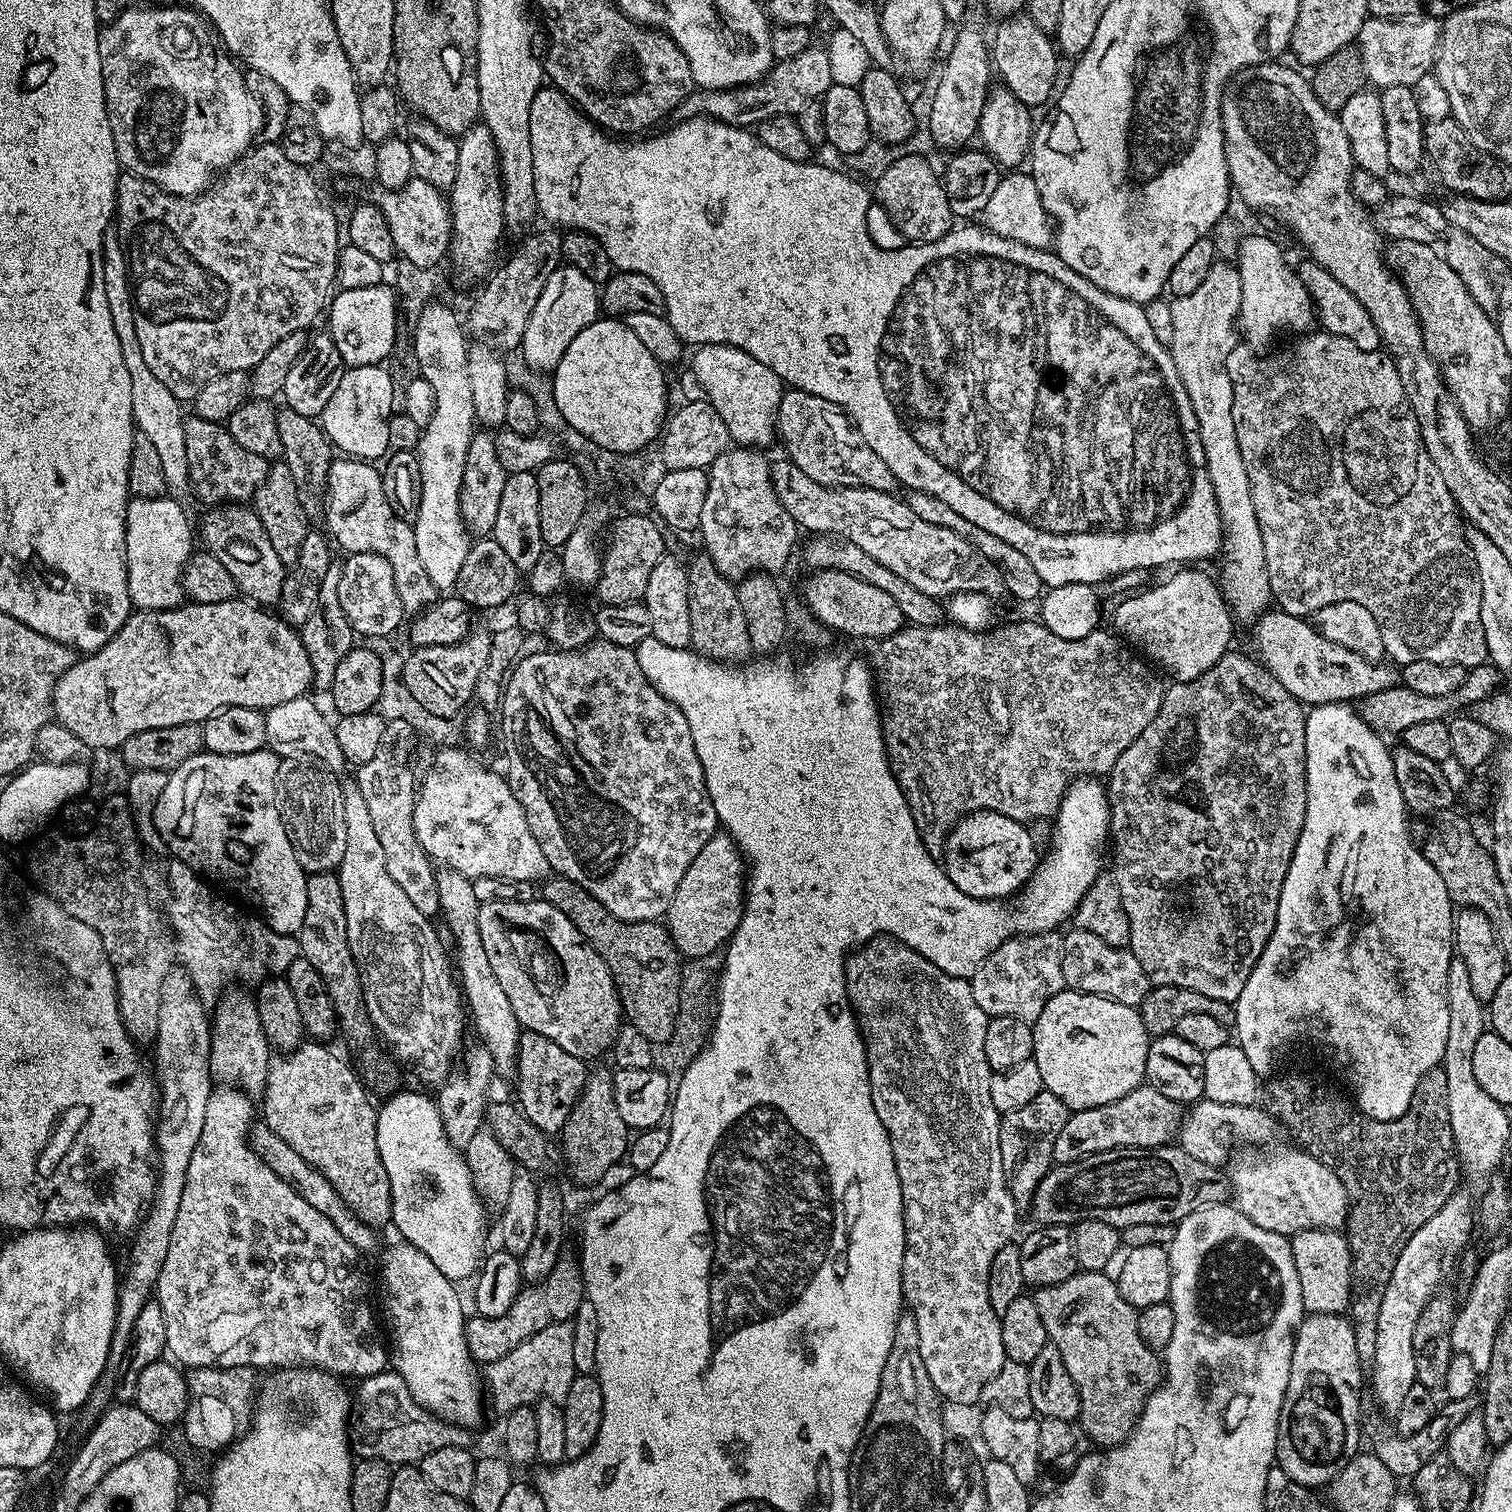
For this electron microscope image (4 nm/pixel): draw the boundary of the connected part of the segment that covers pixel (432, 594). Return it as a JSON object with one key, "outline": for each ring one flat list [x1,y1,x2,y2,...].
{"outline":[[355,458,333,459,322,493,323,520,325,524,323,527,326,529,327,535,335,543,337,540,345,548,345,553,373,552,386,558,386,562,390,562,390,570,394,570,394,586,398,586,398,598,402,598,405,613,415,614,421,608,427,608,437,600,438,590,434,586,434,582,430,582,430,577,426,575,426,569,422,567,422,562,418,558,418,546,414,542,414,527,405,517,400,516,387,501,381,469,375,463]]}

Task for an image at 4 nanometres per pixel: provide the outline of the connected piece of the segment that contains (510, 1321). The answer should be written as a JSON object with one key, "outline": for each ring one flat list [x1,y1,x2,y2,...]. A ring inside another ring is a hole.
{"outline":[[561,1258,544,1280,521,1287,518,1298,514,1298,514,1306,510,1306,502,1318,482,1318,475,1314,467,1317,464,1336,473,1360,487,1366,498,1362,498,1358,506,1358,510,1350,522,1346,522,1342,538,1334,538,1330,546,1330,546,1326,563,1320,571,1321,585,1298,584,1275,580,1273,579,1263,575,1259]]}

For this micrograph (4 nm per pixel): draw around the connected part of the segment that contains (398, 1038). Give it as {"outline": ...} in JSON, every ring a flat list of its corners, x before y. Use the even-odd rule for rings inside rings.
{"outline":[[355,783,344,784,344,805,346,854,342,854,338,875,342,886,342,902,346,902,346,934,350,938,354,962,358,966,368,1021,379,1035,380,1032,384,1035,392,1047,391,1055,405,1069,408,1067,422,1083,439,1086,453,1071,452,1059,455,1056,457,1059,462,1048,460,1039,464,1036,464,1022,466,1026,466,1008,462,1003,461,989,454,979,453,961,449,953,448,956,444,953,444,944,432,926,433,921,424,916,422,910,416,909,414,902,406,898,402,886,390,878,390,870,386,870,386,854,382,854,382,842,378,842,378,834,374,834,374,822,370,822,366,798,362,798]]}

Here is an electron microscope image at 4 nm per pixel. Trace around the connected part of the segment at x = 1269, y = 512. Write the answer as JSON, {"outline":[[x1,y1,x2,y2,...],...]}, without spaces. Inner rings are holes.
{"outline":[[1312,330,1301,335,1293,348,1285,352,1276,352,1273,356,1255,356,1253,349,1247,343,1238,342,1234,350,1226,357,1226,374,1230,374,1230,386,1234,390,1234,434,1238,434,1238,450,1242,450,1242,462,1246,462,1246,478,1250,478,1250,498,1254,502,1254,514,1258,518,1258,530,1262,530,1262,546,1266,546,1266,570,1270,574,1270,590,1275,607,1286,614,1315,617,1322,606,1334,606,1334,602,1358,602,1358,606,1366,606,1370,614,1374,614,1374,622,1378,622,1378,630,1382,630,1382,642,1389,661,1403,666,1410,662,1442,662,1443,664,1460,664,1466,670,1485,663,1488,660,1486,634,1482,634,1482,582,1478,582,1478,566,1474,566,1474,554,1468,545,1465,525,1457,509,1450,490,1446,490,1446,482,1442,482,1442,474,1438,474,1438,466,1430,462,1430,454,1426,454,1426,446,1422,442,1422,434,1418,430,1418,422,1414,418,1414,410,1406,398,1406,390,1402,386,1402,378,1396,369,1396,362,1383,351,1367,352,1358,350,1350,338,1335,336,1323,330]]}

